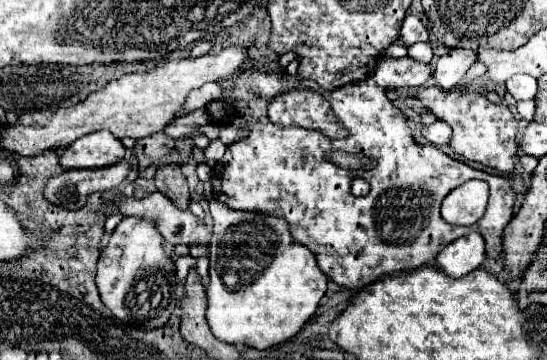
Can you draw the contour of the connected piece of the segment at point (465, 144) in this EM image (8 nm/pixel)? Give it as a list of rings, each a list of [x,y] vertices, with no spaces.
[[[440,86],[416,88],[414,98],[422,100],[422,104],[442,122],[452,128],[450,148],[464,156],[466,160],[480,162],[482,166],[494,168],[498,172],[512,172],[515,168],[515,156],[518,152],[518,120],[504,104],[492,104],[486,98],[484,86],[460,86],[454,90],[442,90]]]

